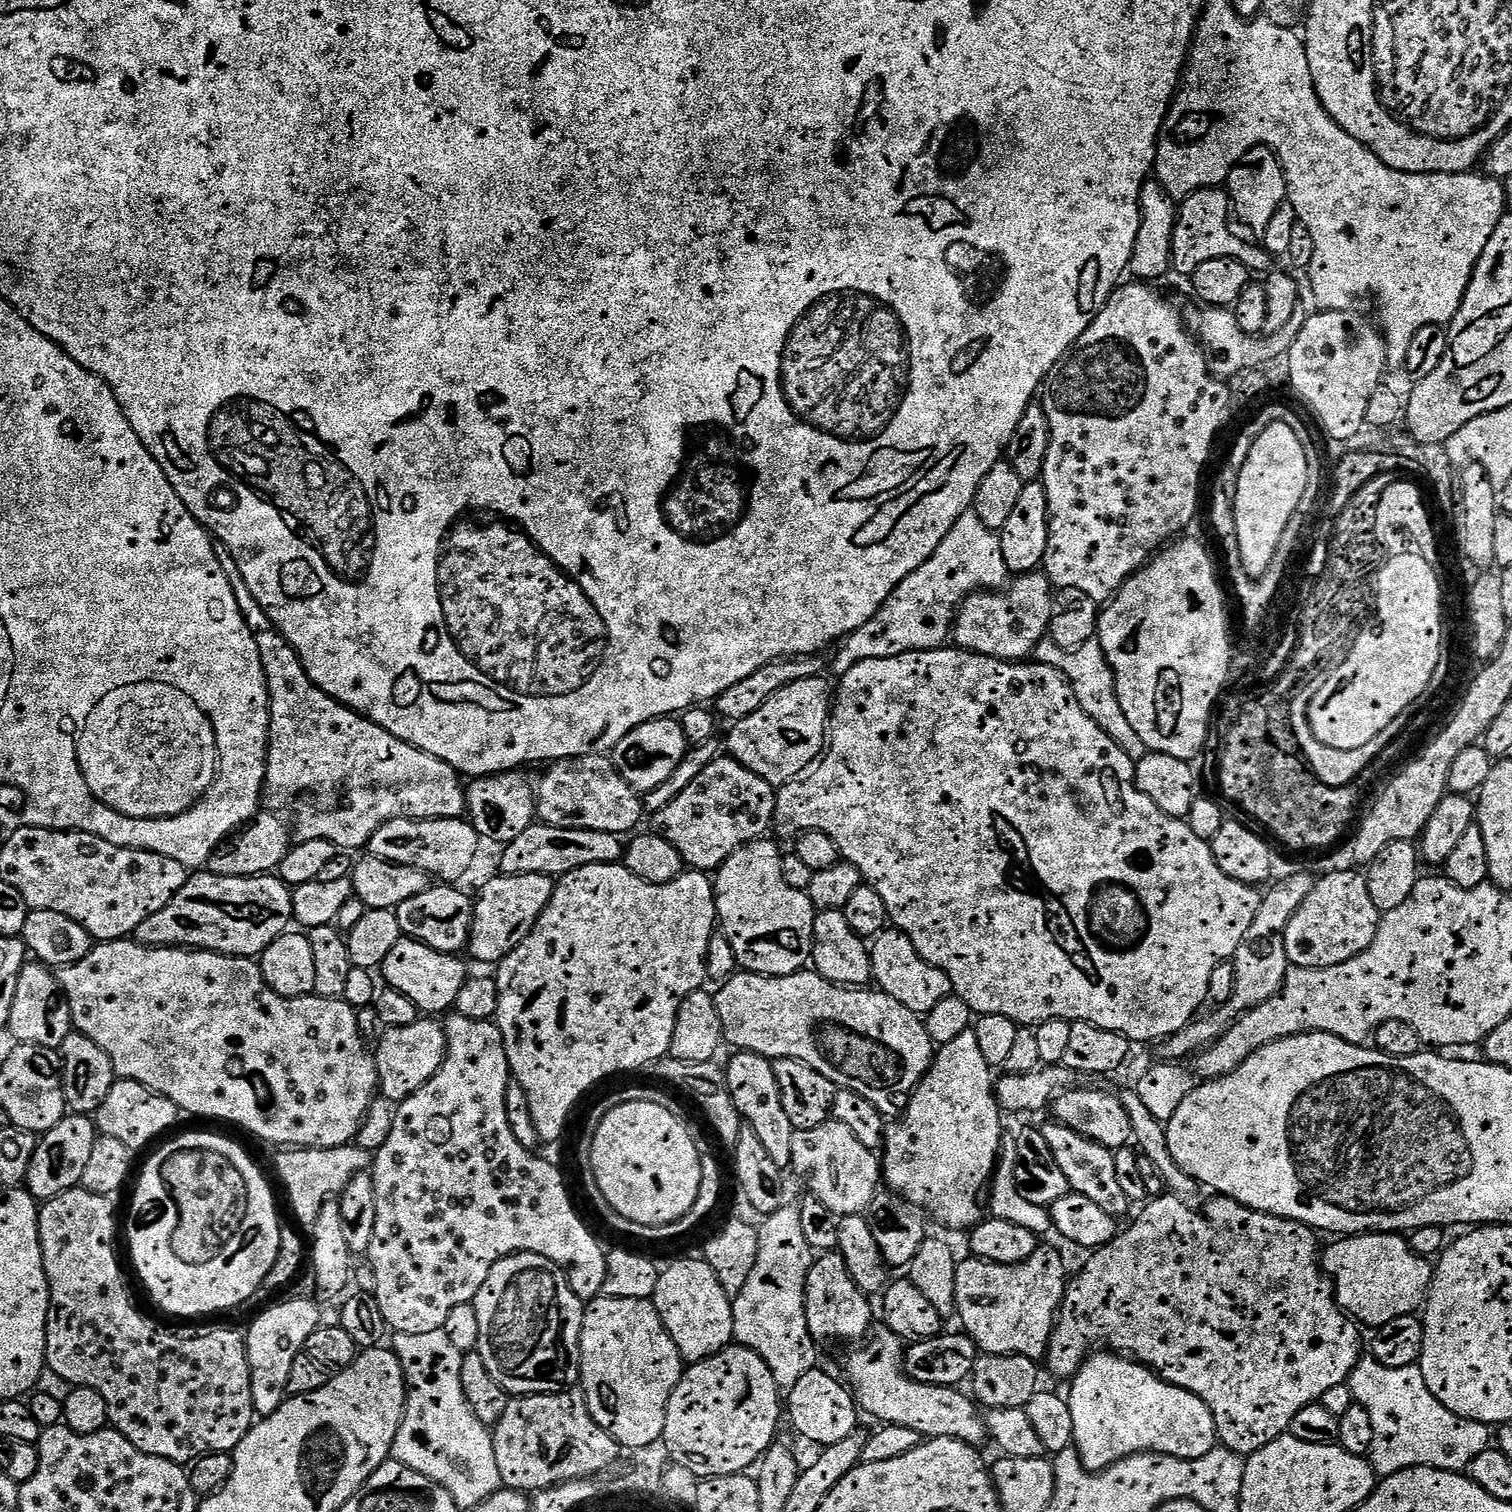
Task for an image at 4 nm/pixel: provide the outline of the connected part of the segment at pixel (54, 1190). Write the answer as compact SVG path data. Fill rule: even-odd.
M68 1114L58 1122L58 1126L39 1137L26 1181L28 1191L37 1201L53 1200L58 1194L66 1194L72 1188L83 1185L97 1135L98 1129L91 1115Z

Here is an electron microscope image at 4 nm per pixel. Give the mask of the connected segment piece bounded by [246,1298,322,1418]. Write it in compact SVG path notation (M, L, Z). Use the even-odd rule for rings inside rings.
M315 1299L288 1300L268 1308L249 1328L246 1328L248 1361L252 1371L252 1393L257 1417L274 1414L283 1406L289 1395L288 1383L294 1370L294 1362L304 1352L306 1342L314 1330L321 1327L321 1305Z

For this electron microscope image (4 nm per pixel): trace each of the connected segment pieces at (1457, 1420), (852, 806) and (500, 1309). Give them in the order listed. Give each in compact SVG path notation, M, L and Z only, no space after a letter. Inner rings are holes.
M1364 1354L1354 1366L1350 1383L1353 1401L1367 1409L1374 1422L1374 1446L1370 1463L1377 1477L1393 1476L1407 1468L1441 1468L1447 1472L1464 1472L1468 1464L1474 1462L1478 1454L1482 1454L1482 1450L1490 1447L1489 1425L1467 1420L1446 1410L1446 1406L1442 1406L1442 1402L1430 1394L1430 1386L1426 1386L1426 1378L1422 1378L1419 1364L1391 1368L1379 1364L1375 1356Z
M955 646L931 648L928 652L907 652L894 658L870 658L866 662L858 662L845 676L839 677L838 687L834 692L834 703L830 717L830 739L827 741L826 751L819 763L807 775L803 778L790 780L779 789L775 823L789 828L790 831L796 832L795 834L817 831L834 838L841 857L851 864L858 865L865 881L871 884L874 890L878 890L878 894L882 894L882 902L886 902L888 907L889 921L912 939L918 954L926 962L930 962L935 968L941 968L952 979L955 995L961 996L970 1005L973 1013L980 1016L1002 1014L1006 1018L1016 1021L1017 1025L1020 1026L1035 1026L1051 1020L1069 1022L1085 1020L1102 1030L1123 1032L1133 1042L1139 1042L1139 1040L1160 1042L1173 1036L1178 1030L1182 1030L1187 1024L1192 1023L1194 1017L1201 1011L1199 1008L1206 1004L1210 990L1210 978L1213 977L1214 970L1218 970L1220 964L1229 963L1235 957L1238 946L1246 938L1246 932L1250 930L1250 926L1258 914L1262 897L1259 887L1231 880L1218 866L1212 853L1211 843L1198 838L1198 834L1194 834L1194 830L1187 822L1175 816L1168 816L1162 810L1158 810L1158 806L1154 802L1150 802L1150 798L1146 798L1146 794L1142 794L1142 790L1138 790L1135 763L1103 732L1098 726L1098 722L1094 722L1094 718L1090 718L1086 714L1086 710L1082 710L1082 706L1072 689L1072 683L1068 681L1062 670L1039 662L995 660L989 656L979 656L976 652L966 652L963 648Z
M517 1252L499 1260L474 1301L480 1326L478 1351L492 1376L513 1397L547 1396L549 1392L572 1390L580 1384L580 1339L585 1305L574 1294L568 1273L550 1258L533 1252Z

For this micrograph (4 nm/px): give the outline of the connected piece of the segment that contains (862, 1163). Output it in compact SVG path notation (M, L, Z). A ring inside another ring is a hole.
M830 1118L822 1126L796 1131L791 1167L808 1179L807 1191L811 1195L826 1202L830 1210L843 1218L867 1213L873 1207L882 1188L882 1164L876 1156L873 1149L862 1146L862 1142L854 1138L850 1126L842 1126L842 1122Z

